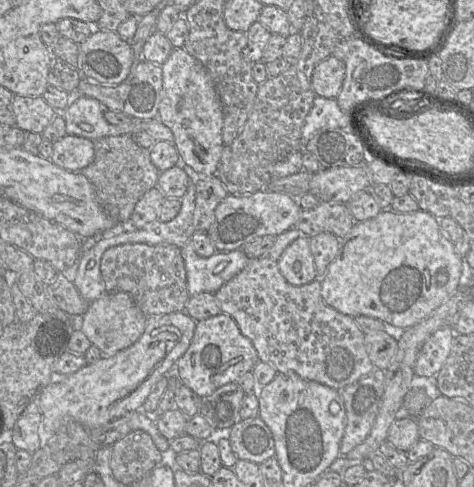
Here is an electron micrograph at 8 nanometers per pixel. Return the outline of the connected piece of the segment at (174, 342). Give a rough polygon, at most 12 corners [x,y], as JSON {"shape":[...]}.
{"shape":[[184,311],[37,399],[40,447],[67,420],[90,430],[141,410],[188,350]]}

